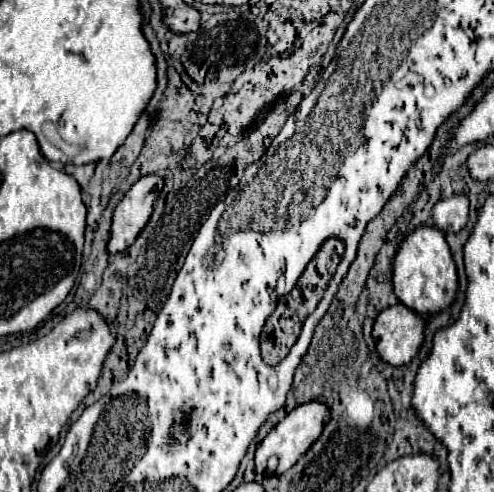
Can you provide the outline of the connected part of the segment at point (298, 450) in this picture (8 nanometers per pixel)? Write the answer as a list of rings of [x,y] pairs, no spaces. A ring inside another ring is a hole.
[[[309,402],[309,404],[301,404],[297,406],[293,412],[289,412],[259,444],[257,444],[257,450],[255,450],[255,474],[263,474],[263,468],[265,468],[265,462],[269,460],[269,456],[277,456],[279,458],[279,466],[277,466],[277,474],[283,474],[287,472],[297,460],[301,454],[307,452],[307,448],[319,438],[321,430],[323,430],[323,424],[327,422],[329,418],[329,410],[327,406],[319,404],[319,402]]]

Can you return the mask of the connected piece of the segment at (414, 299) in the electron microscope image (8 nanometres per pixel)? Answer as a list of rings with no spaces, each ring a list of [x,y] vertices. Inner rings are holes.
[[[421,226],[409,232],[393,256],[393,292],[401,304],[417,314],[439,312],[447,308],[457,290],[457,270],[445,236],[435,226]]]

